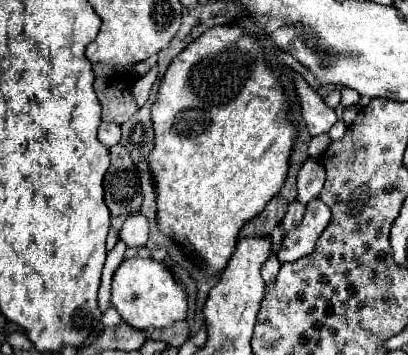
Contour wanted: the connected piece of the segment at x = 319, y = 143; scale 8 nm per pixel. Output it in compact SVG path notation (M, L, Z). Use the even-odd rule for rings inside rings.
M323 133L323 135L319 135L319 137L313 137L311 143L309 143L309 155L311 155L311 157L321 157L323 151L327 149L329 141L331 141L329 133Z

